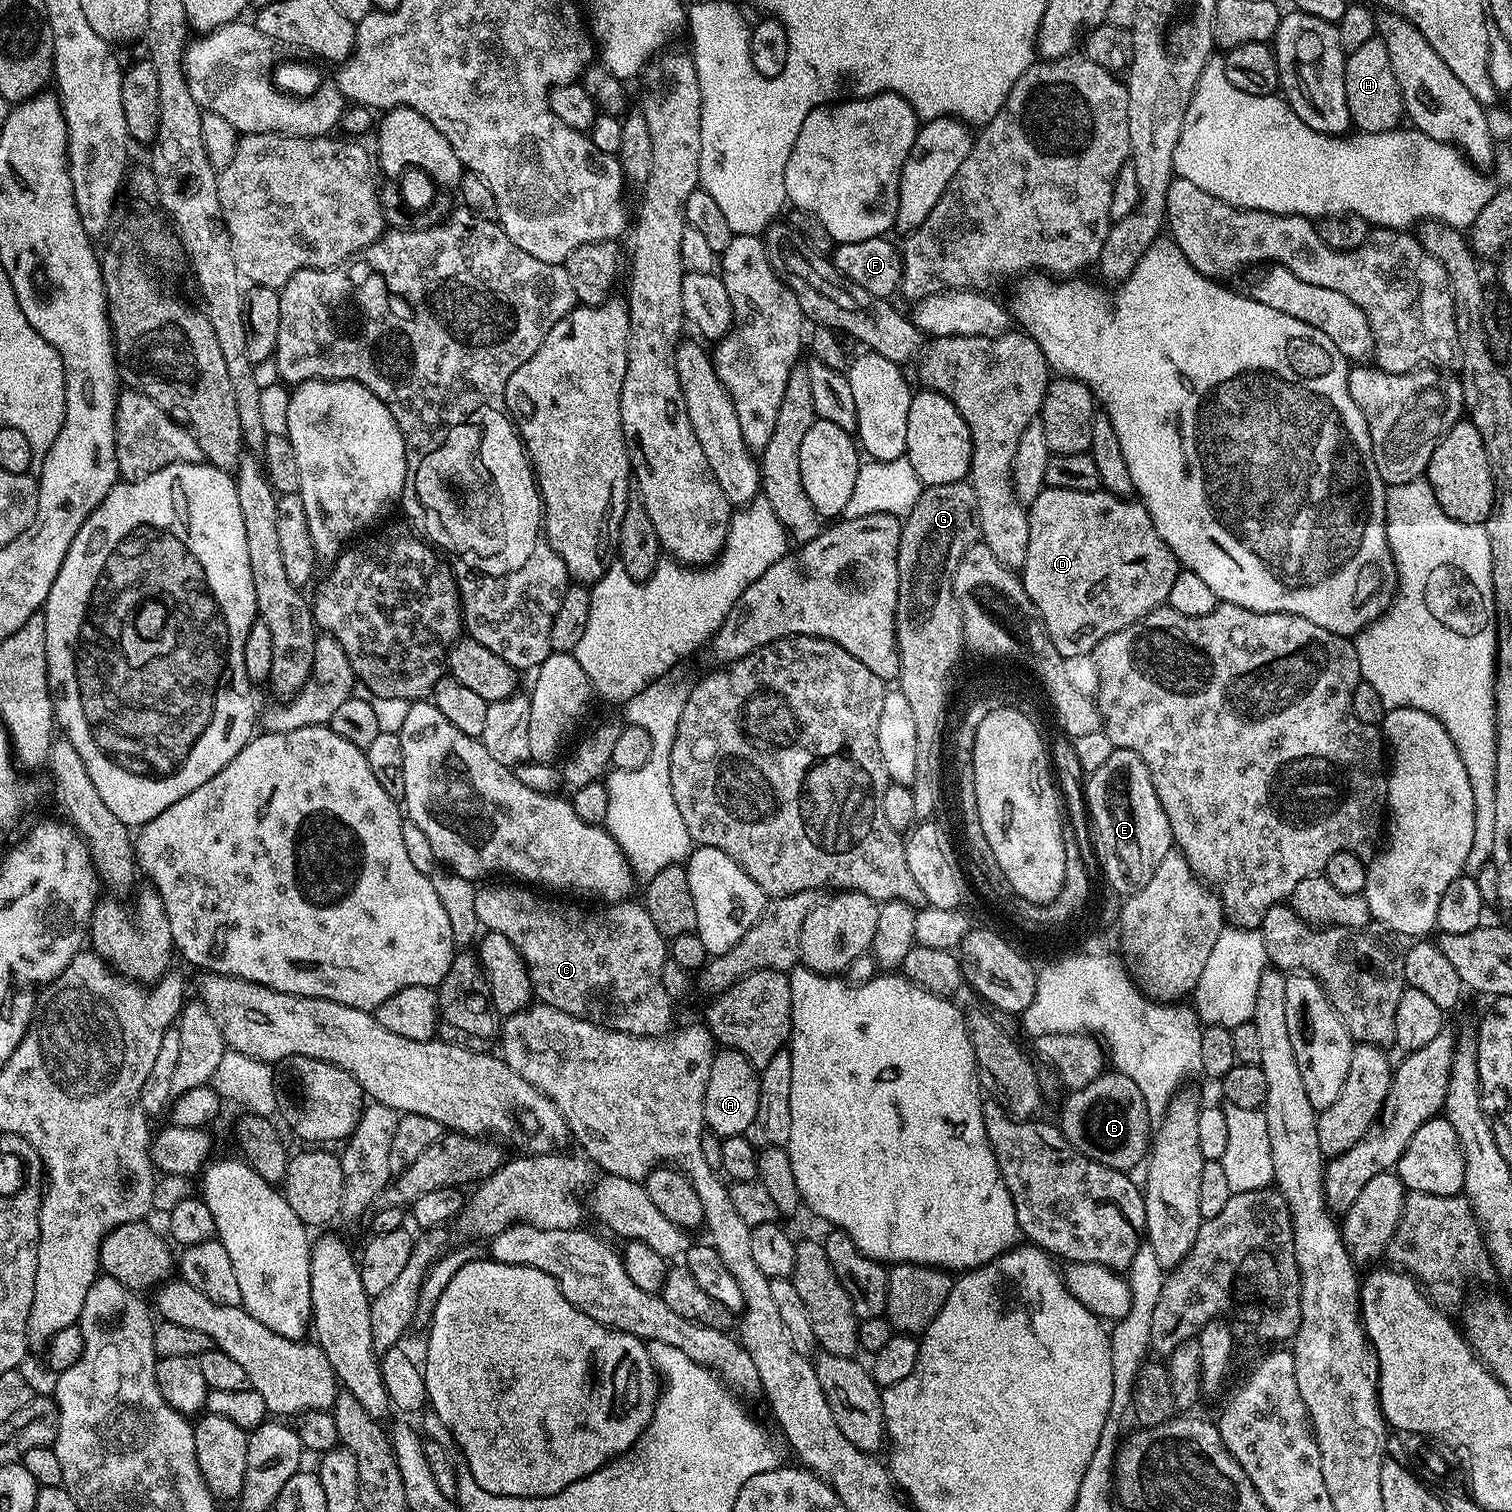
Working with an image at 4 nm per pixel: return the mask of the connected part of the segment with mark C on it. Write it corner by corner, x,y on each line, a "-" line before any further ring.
516,886
520,888
483,888
477,891
474,900
474,910
478,913
481,925
488,932
497,932
502,934
502,938
506,938
506,942
510,942
520,951
520,957
524,963
528,965
528,972
532,975
532,983
534,992
543,1003
548,1004
552,1008
562,1010
571,1016
577,1016
579,1020
588,1020
592,1024
601,1024
603,1028
611,1028
614,1032
629,1032
631,1036
658,1036
669,1031
668,1023
672,1020
672,1004
673,997
666,994
666,989
662,984
662,968
665,960
669,959
670,948
666,943
664,936
658,934
658,926
654,926
650,914
644,908
643,903
627,898
621,898
615,902
601,903
601,908
579,908
576,904
563,904
560,900
551,900
548,896
539,896
539,891
533,890
528,886

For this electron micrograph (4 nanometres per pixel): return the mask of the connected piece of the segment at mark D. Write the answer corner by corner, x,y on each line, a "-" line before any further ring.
1045,488
1040,491
1038,498
1030,501
1030,507
1027,509
1028,525
1030,526
1030,542
1026,550
1026,562
1022,569
1022,579
1024,589
1030,598
1030,602
1036,608
1044,628
1048,631
1048,636
1054,642
1054,646
1060,651
1061,657
1065,656
1086,656
1091,653
1094,642
1109,636
1111,632
1122,630
1134,622
1138,622
1148,612
1153,612
1156,608
1161,607
1167,601
1170,594
1170,586
1174,584
1174,578
1182,571
1182,565
1176,556
1162,542
1158,530
1154,530
1154,522
1150,514
1145,510
1143,503
1135,502
1112,496
1103,490
1094,492
1083,492
1082,490
1062,490
1061,488

